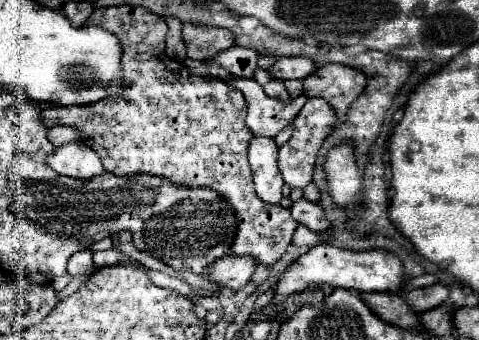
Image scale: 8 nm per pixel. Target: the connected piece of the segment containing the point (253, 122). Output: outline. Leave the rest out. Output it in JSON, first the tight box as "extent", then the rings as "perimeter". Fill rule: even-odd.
{"extent":[207,61,307,137],"perimeter":[[[207,61],[207,65],[209,65],[207,73],[211,77],[219,77],[219,79],[227,81],[229,85],[233,85],[233,88],[239,89],[245,95],[247,107],[249,107],[249,113],[247,113],[245,121],[247,121],[247,127],[255,135],[275,137],[301,111],[301,107],[307,101],[305,95],[299,95],[295,101],[283,103],[279,99],[267,97],[263,87],[255,79],[233,77],[227,69],[223,69],[223,67],[219,67],[211,61]]]}

